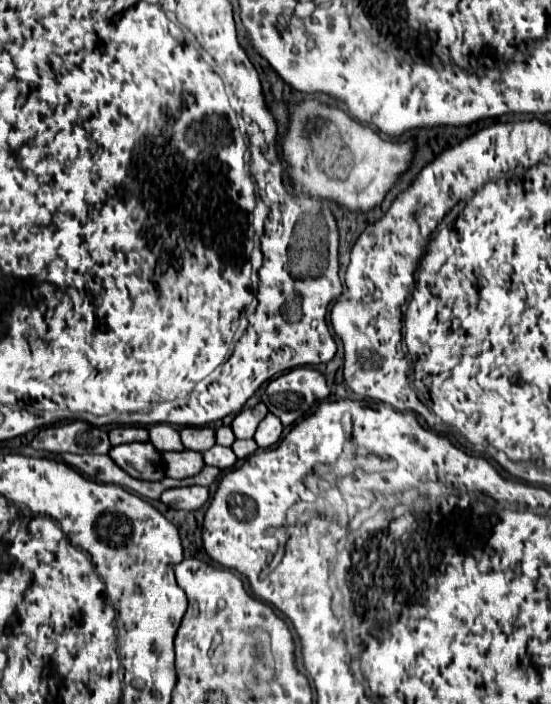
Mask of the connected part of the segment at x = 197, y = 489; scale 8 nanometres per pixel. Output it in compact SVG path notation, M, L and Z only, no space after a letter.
M203 486L169 488L163 492L161 502L175 510L199 510L209 498L209 490Z

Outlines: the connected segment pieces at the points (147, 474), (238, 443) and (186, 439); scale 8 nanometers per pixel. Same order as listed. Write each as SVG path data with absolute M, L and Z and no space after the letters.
M133 442L113 446L109 458L125 470L129 476L139 480L161 480L165 476L165 466L161 466L161 452L149 442Z
M235 440L231 450L237 454L239 460L243 460L243 458L251 456L253 452L257 452L257 444L253 440Z
M185 426L179 430L181 434L181 442L185 450L193 450L193 452L205 452L211 446L215 446L213 440L213 428L205 426L205 428L195 428L195 426Z

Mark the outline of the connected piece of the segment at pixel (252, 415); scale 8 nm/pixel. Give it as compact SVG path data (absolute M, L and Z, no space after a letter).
M259 402L255 408L243 408L231 422L235 438L253 438L259 422L267 416L267 406Z

